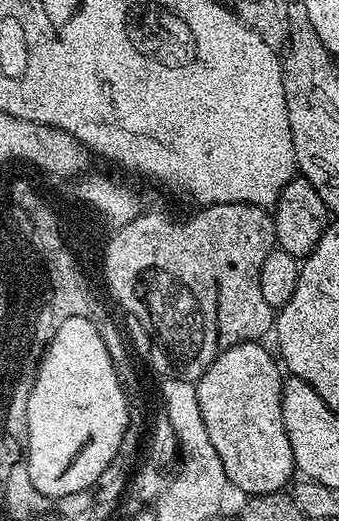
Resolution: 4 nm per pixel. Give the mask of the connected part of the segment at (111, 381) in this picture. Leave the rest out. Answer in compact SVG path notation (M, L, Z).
M71 317L53 334L39 363L35 385L28 398L27 464L33 486L44 497L77 494L94 489L97 478L113 462L122 446L129 419L129 401L115 373L109 350L105 350L94 323Z

